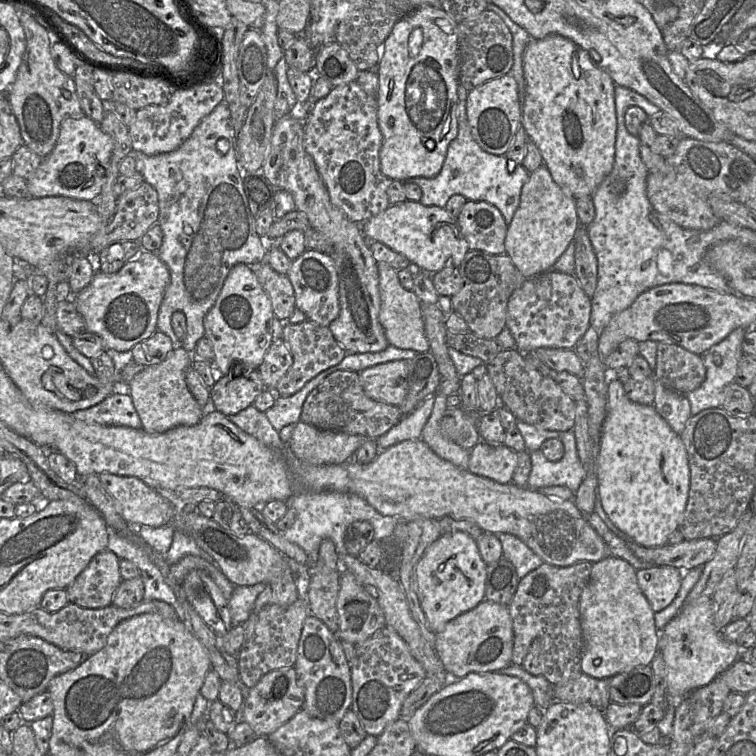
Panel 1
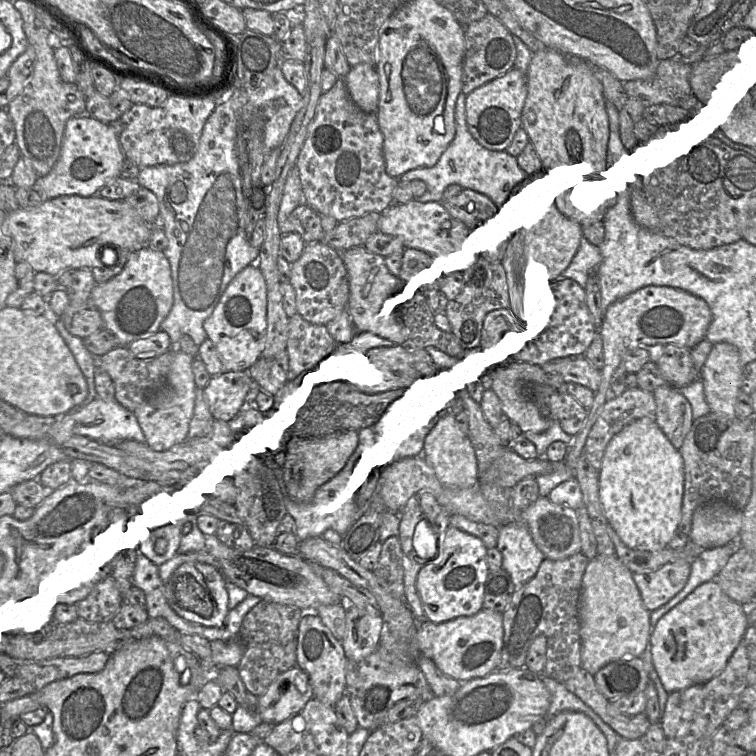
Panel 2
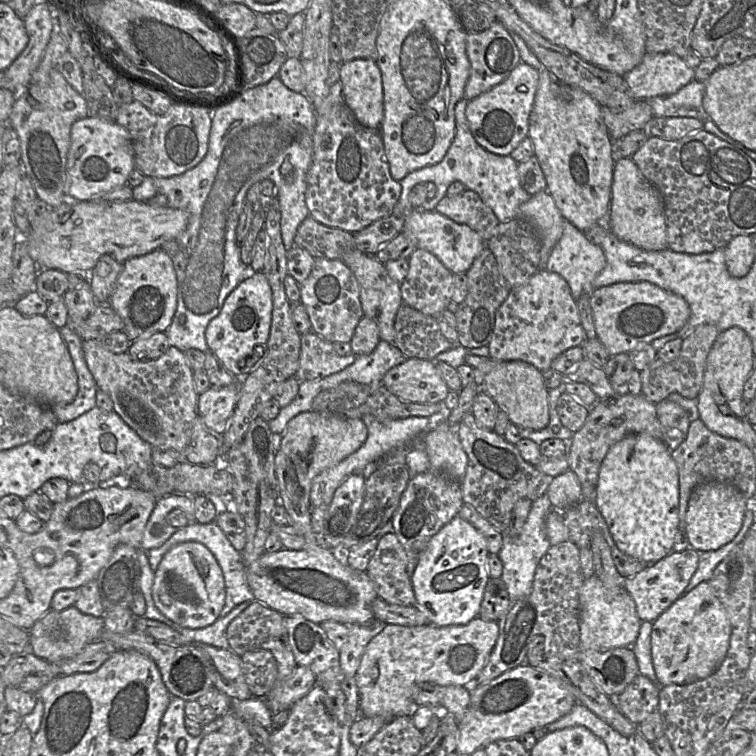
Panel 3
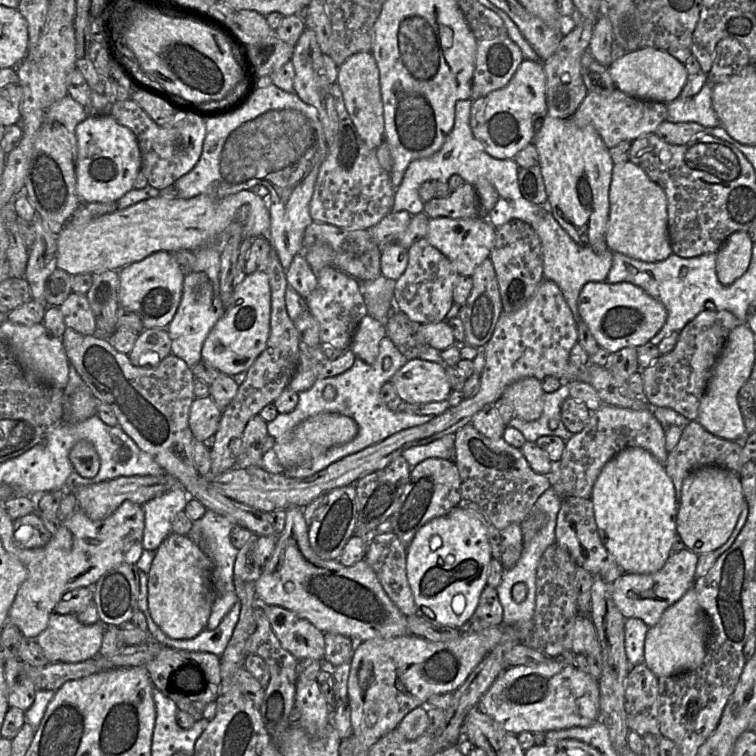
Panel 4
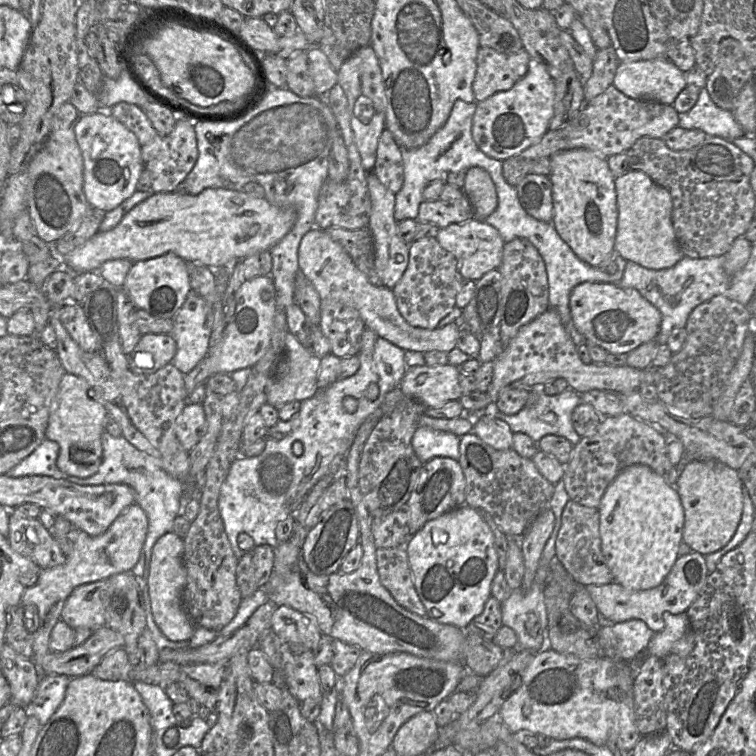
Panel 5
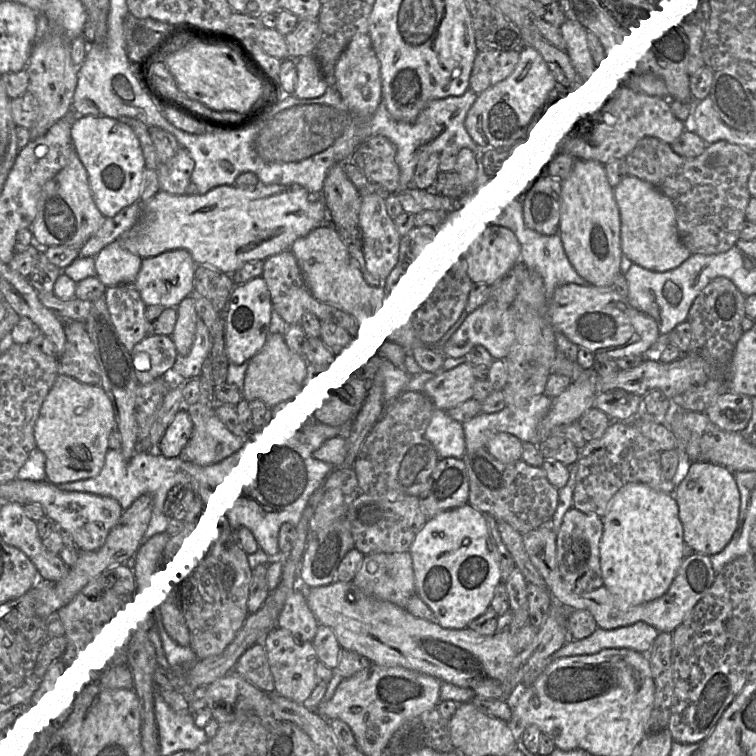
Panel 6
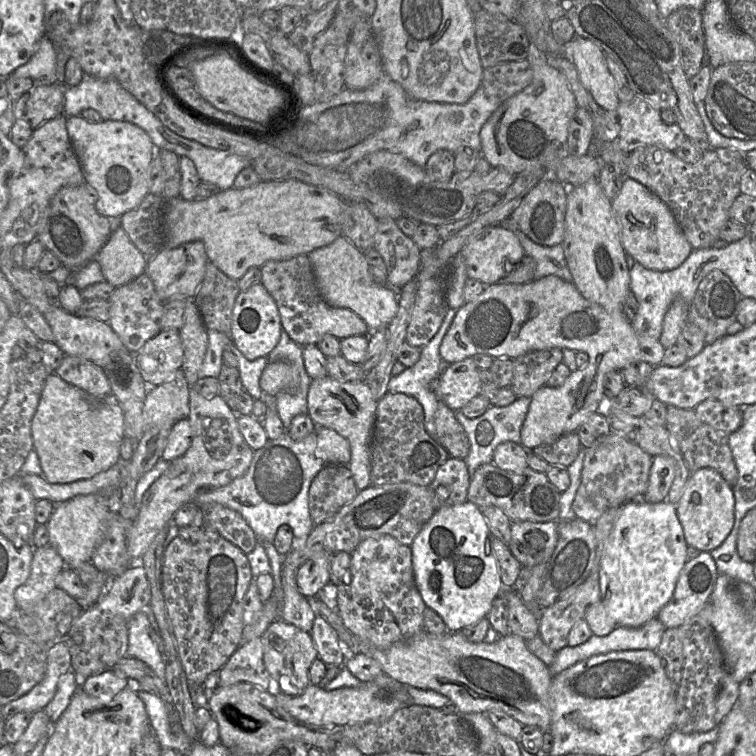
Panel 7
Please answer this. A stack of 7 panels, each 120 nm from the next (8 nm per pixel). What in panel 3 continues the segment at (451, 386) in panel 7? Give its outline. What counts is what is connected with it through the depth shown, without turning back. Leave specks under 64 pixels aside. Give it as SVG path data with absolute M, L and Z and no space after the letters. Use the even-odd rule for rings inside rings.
M406 359L391 368L382 384L400 400L413 403L442 403L450 391L435 362L422 359Z

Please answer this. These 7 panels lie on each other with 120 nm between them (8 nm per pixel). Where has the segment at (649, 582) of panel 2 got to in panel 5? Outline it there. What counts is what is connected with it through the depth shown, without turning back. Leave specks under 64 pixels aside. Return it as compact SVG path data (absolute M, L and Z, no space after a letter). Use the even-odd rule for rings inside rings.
M694 551L691 554L678 557L663 582L652 589L633 591L618 583L583 586L589 592L600 615L605 619L612 623L639 619L645 622L654 633L658 633L665 627L663 614L675 615L687 612L703 588L708 575L705 557Z

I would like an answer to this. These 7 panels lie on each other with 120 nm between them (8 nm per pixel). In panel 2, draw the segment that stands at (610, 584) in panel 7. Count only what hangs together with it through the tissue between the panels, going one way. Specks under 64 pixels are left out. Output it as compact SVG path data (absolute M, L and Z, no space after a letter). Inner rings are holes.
M641 418L609 441L599 471L599 499L608 523L629 548L659 551L668 547L682 516L684 463L655 420Z

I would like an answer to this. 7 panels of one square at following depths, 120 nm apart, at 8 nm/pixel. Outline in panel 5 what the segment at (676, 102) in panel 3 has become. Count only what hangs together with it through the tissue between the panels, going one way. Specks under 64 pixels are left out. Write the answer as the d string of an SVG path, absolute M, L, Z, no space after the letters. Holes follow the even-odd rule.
M705 87L700 89L694 106L685 113L679 113L678 126L684 129L699 129L708 136L719 136L725 140L745 136L732 112L719 108Z

